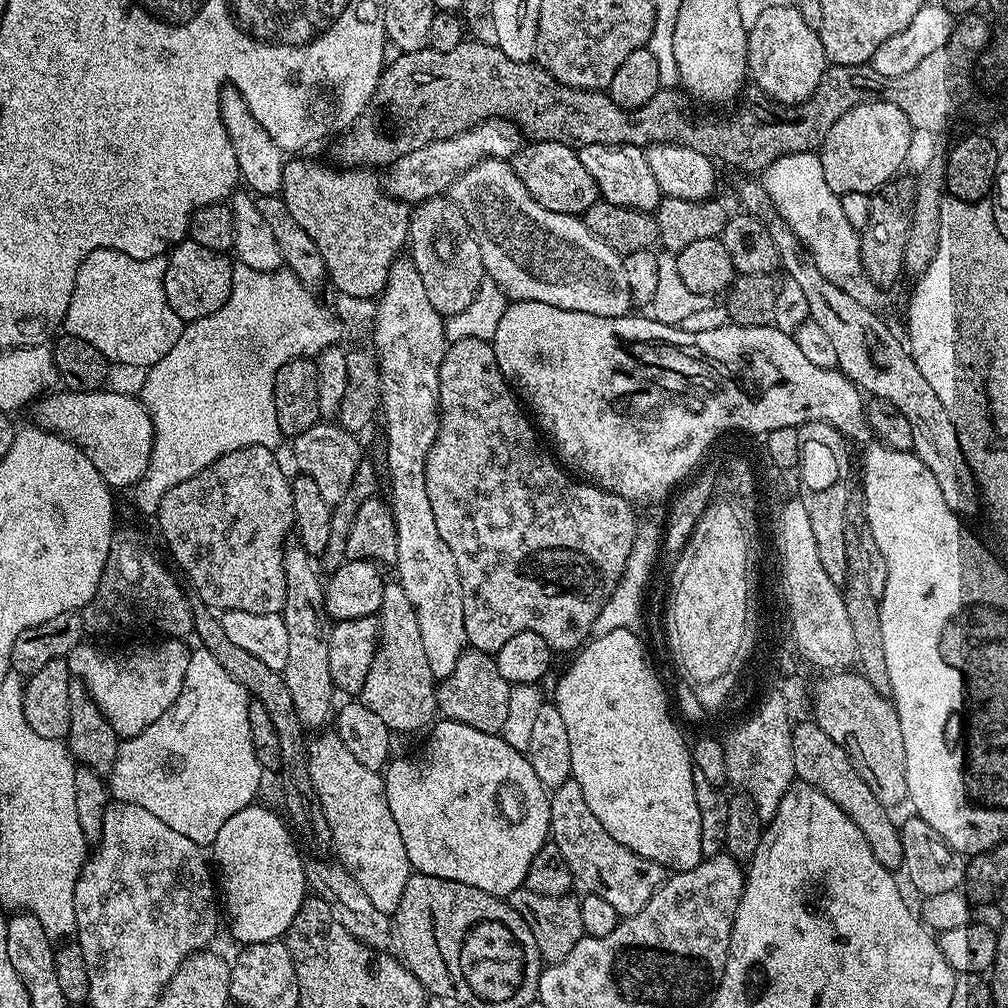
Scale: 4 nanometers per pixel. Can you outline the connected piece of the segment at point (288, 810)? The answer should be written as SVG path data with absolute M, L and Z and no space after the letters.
M197 607L195 614L195 639L200 639L199 643L202 647L210 654L214 654L218 662L222 662L222 668L248 691L252 700L262 702L262 706L266 706L266 714L270 714L270 722L274 722L274 730L278 734L280 758L278 773L280 772L284 798L283 811L299 843L305 849L308 847L312 854L324 854L327 848L329 851L333 847L332 831L330 822L326 821L325 810L321 799L318 798L317 788L310 779L306 734L294 710L294 698L290 698L290 686L286 686L283 675L270 670L266 662L261 662L260 659L254 658L254 654L246 654L246 650L234 646L234 642L226 638L226 630L222 630L219 619L207 607Z

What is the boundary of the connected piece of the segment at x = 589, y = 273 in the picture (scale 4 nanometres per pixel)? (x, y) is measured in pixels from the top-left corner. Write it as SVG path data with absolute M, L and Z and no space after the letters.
M485 158L477 160L470 170L466 170L461 176L455 180L450 189L450 197L453 203L460 208L465 220L471 228L471 233L476 237L478 249L482 254L482 262L486 269L486 276L501 289L509 301L529 300L530 302L546 302L550 306L558 306L562 310L574 310L575 312L585 312L586 314L598 314L599 316L627 316L633 307L634 301L632 291L628 285L626 272L624 270L624 261L619 252L615 252L610 246L606 246L594 234L590 234L590 230L584 225L580 216L571 216L570 214L562 214L554 210L546 210L546 206L538 206L538 202L534 202L534 198L530 198L530 190L526 190L526 186L522 186L522 178L518 178L514 174L511 163L508 160L493 160Z

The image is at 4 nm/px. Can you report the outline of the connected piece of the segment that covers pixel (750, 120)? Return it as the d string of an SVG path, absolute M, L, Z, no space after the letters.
M471 40L445 52L429 47L401 52L400 57L389 63L380 73L371 105L364 115L351 128L335 137L336 145L332 148L331 159L341 168L373 169L376 164L391 166L398 158L410 154L410 150L418 150L418 146L462 134L482 120L503 118L512 121L529 141L549 140L573 146L633 144L640 149L645 149L650 144L677 144L711 156L721 165L729 164L730 167L741 168L744 172L760 174L770 162L780 156L791 152L816 152L823 144L830 126L834 126L834 122L838 122L838 118L842 118L842 114L846 114L846 110L850 110L852 105L861 104L870 96L867 82L860 76L852 76L856 75L853 68L845 64L832 64L825 67L822 82L818 82L814 94L810 94L810 98L802 104L777 104L759 88L752 86L743 93L739 101L740 109L733 116L719 120L718 117L711 116L708 113L711 111L708 110L688 112L688 93L676 86L664 86L642 106L623 108L608 97L607 91L571 88L555 80L539 63L514 62L506 58L506 54L502 54L502 50L495 43L479 44L478 41Z

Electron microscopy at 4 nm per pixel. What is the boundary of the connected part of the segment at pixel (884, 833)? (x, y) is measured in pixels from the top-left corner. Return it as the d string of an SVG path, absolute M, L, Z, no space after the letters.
M807 718L801 724L797 723L792 729L792 761L796 771L796 780L816 788L834 806L838 806L862 830L862 838L870 842L870 850L874 850L874 858L882 862L889 870L896 870L903 865L902 842L897 821L892 821L889 809L878 802L876 791L871 783L862 775L843 744L834 742L826 730L816 725L815 719Z

